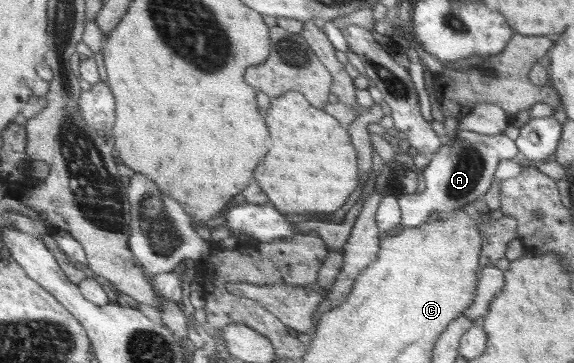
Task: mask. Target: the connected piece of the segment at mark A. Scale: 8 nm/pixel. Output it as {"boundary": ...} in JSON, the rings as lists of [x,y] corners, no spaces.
{"boundary":[[[456,129],[442,143],[438,152],[430,156],[430,163],[422,170],[424,191],[404,194],[397,199],[401,208],[401,226],[414,227],[426,223],[433,213],[449,215],[467,204],[481,199],[489,190],[498,163],[506,159],[521,159],[518,147],[504,133],[483,135]]]}

